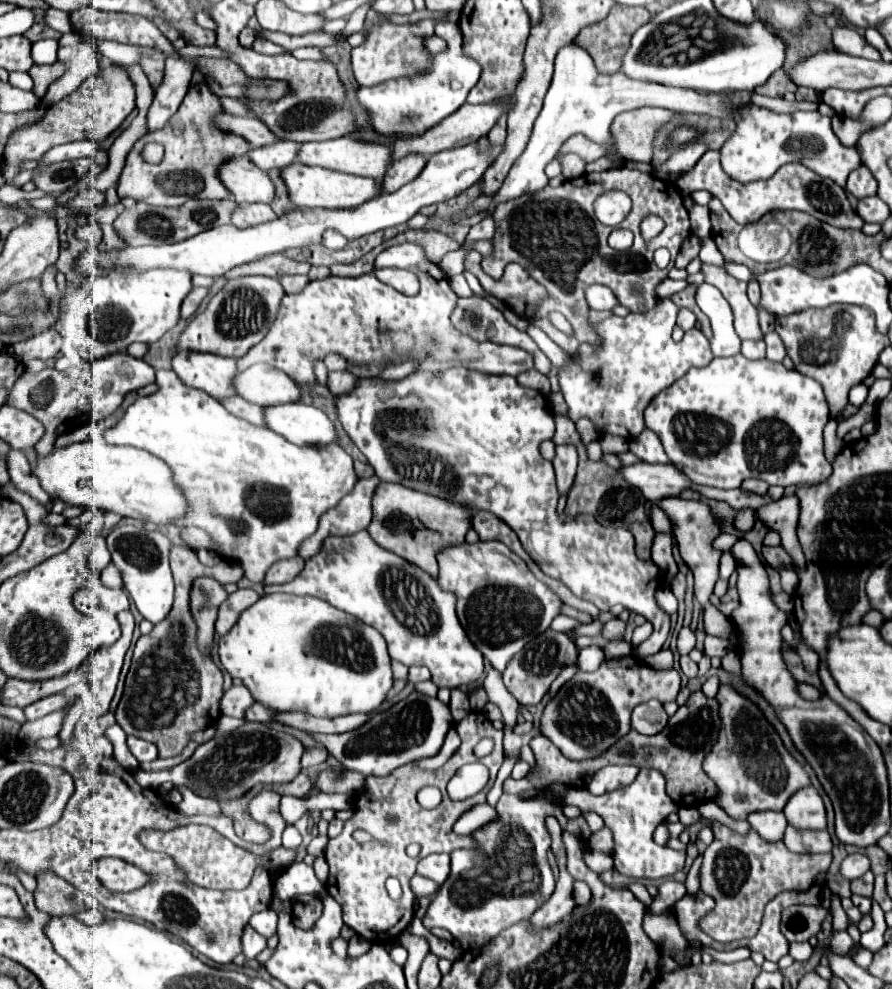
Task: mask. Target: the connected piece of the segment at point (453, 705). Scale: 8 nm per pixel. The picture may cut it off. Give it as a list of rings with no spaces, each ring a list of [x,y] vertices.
[[[452,690],[452,700],[450,700],[450,710],[452,710],[452,716],[454,716],[454,722],[458,724],[464,716],[470,714],[470,702],[468,702],[468,696],[462,692],[462,690]]]

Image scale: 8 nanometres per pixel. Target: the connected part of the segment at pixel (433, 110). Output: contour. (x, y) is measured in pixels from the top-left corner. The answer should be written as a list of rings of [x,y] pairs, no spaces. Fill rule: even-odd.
[[[438,22],[436,34],[440,38],[444,38],[448,42],[448,46],[446,46],[446,50],[430,56],[430,64],[428,64],[428,70],[424,74],[400,76],[400,78],[394,78],[394,80],[380,82],[376,86],[360,86],[358,88],[358,92],[356,92],[358,102],[368,112],[370,128],[376,134],[380,134],[380,136],[422,136],[424,132],[428,132],[430,128],[440,124],[444,118],[454,114],[466,102],[466,96],[468,96],[470,88],[474,88],[474,84],[480,78],[482,66],[464,52],[464,48],[462,48],[462,32],[458,32],[458,24]]]

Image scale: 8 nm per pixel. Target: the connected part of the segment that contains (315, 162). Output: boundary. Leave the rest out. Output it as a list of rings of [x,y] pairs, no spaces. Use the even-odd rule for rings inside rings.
[[[336,138],[336,140],[302,144],[302,152],[298,152],[298,162],[306,166],[322,166],[344,174],[358,174],[358,176],[370,176],[382,180],[386,176],[388,166],[392,164],[392,150],[380,144],[364,144],[352,138]]]

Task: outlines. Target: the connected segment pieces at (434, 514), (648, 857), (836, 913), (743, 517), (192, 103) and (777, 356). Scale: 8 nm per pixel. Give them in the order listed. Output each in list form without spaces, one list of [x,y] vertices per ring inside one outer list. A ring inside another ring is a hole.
[[[382,482],[378,492],[374,494],[372,506],[374,516],[368,526],[368,534],[372,536],[372,540],[376,540],[376,544],[380,544],[382,548],[402,556],[410,564],[422,568],[432,578],[438,578],[436,554],[444,548],[462,544],[466,532],[472,528],[472,512],[466,504],[418,492],[402,484]]]
[[[640,768],[636,780],[628,786],[622,786],[614,792],[594,796],[586,788],[570,788],[570,796],[566,796],[564,804],[574,804],[582,812],[594,810],[604,818],[604,824],[614,832],[614,868],[632,878],[648,878],[658,880],[664,878],[664,870],[682,870],[684,868],[684,852],[658,846],[652,838],[656,826],[666,820],[670,812],[676,812],[678,806],[666,794],[666,780],[662,772],[654,768]]]
[[[832,896],[832,916],[834,916],[834,926],[832,926],[832,934],[842,932],[848,928],[848,916],[840,906],[840,896]]]
[[[748,508],[740,510],[738,516],[736,516],[736,520],[734,520],[734,524],[736,524],[736,528],[738,528],[740,534],[744,534],[746,530],[750,530],[754,526],[754,514],[752,514],[752,510],[748,510]]]
[[[198,80],[190,86],[184,102],[178,112],[160,128],[142,136],[126,156],[126,164],[122,168],[118,180],[118,196],[134,198],[136,202],[146,202],[152,206],[182,206],[188,198],[208,198],[208,200],[224,200],[230,196],[230,190],[222,184],[218,172],[220,166],[226,164],[234,156],[244,156],[252,150],[248,140],[236,136],[232,132],[222,132],[214,116],[222,114],[224,108],[218,96],[210,90],[206,80]],[[158,142],[164,146],[164,160],[158,166],[150,166],[142,162],[140,152],[144,144]]]
[[[770,332],[766,338],[764,338],[768,350],[766,350],[766,358],[772,360],[772,362],[782,362],[782,358],[786,356],[786,350],[784,350],[784,344],[782,340],[778,338],[776,332]]]

